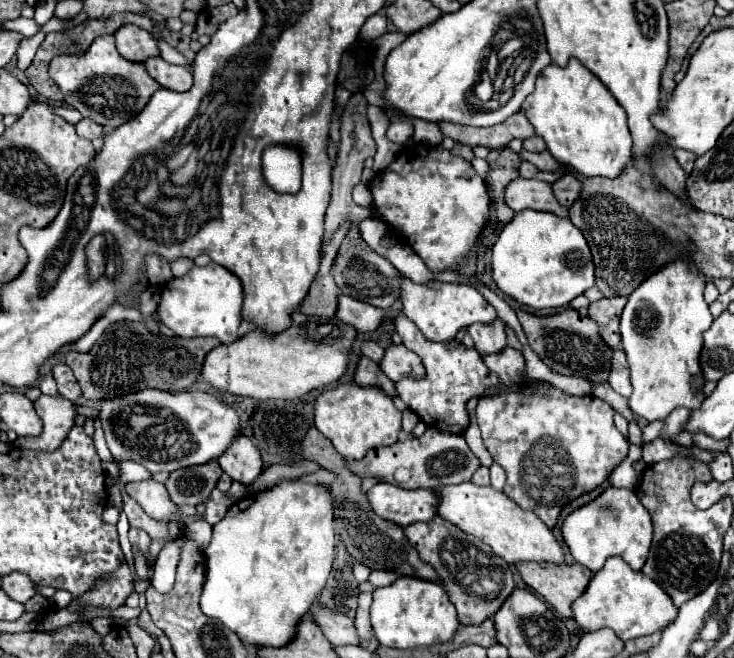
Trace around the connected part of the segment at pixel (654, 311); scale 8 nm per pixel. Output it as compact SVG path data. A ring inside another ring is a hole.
M679 260L679 264L669 264L663 272L655 272L655 276L649 276L647 282L635 288L621 314L621 346L627 354L633 386L629 408L647 422L667 418L677 406L695 410L705 400L699 354L703 332L711 326L713 316L703 298L703 288L703 276L691 272Z

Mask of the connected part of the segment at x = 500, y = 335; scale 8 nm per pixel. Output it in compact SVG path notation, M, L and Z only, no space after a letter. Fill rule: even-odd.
M495 320L495 328L487 328L485 324L473 324L469 328L469 334L475 340L475 350L479 352L479 356L499 354L507 346L505 324L501 320Z

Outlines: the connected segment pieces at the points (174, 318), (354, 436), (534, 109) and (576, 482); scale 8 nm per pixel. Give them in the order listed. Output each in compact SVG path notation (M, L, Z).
M211 262L207 266L193 266L181 278L173 278L161 286L161 300L157 308L159 322L171 328L177 336L197 338L197 336L215 336L223 344L237 340L237 328L241 324L239 306L243 304L243 288L239 278L227 268Z
M339 384L325 390L315 400L315 426L331 440L333 448L347 460L361 460L369 448L395 444L401 432L401 412L393 400L379 388L363 388L357 384Z
M575 58L567 68L551 64L537 78L535 92L523 102L523 112L533 124L537 136L547 144L547 150L559 164L567 164L579 176L617 178L633 160L633 144L627 128L625 110L611 92L583 68Z
M539 386L537 392L525 388L523 392L503 390L499 396L479 400L475 422L479 424L483 442L493 460L505 470L505 494L521 508L533 510L549 528L557 524L561 506L567 506L585 492L599 488L609 474L627 456L629 442L613 424L615 410L597 396L569 396L553 386Z

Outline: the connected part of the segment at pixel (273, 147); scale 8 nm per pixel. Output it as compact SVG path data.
M269 144L263 150L261 172L265 184L275 192L295 194L301 188L301 152L293 144Z

